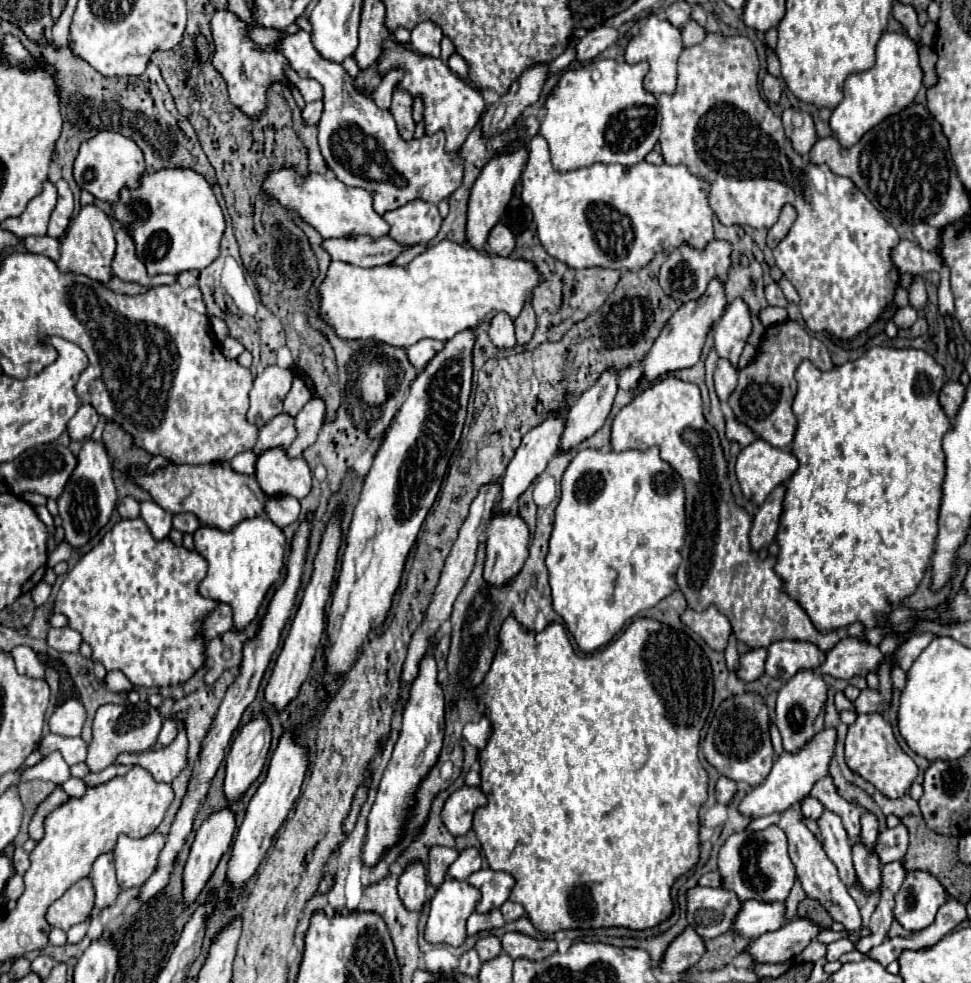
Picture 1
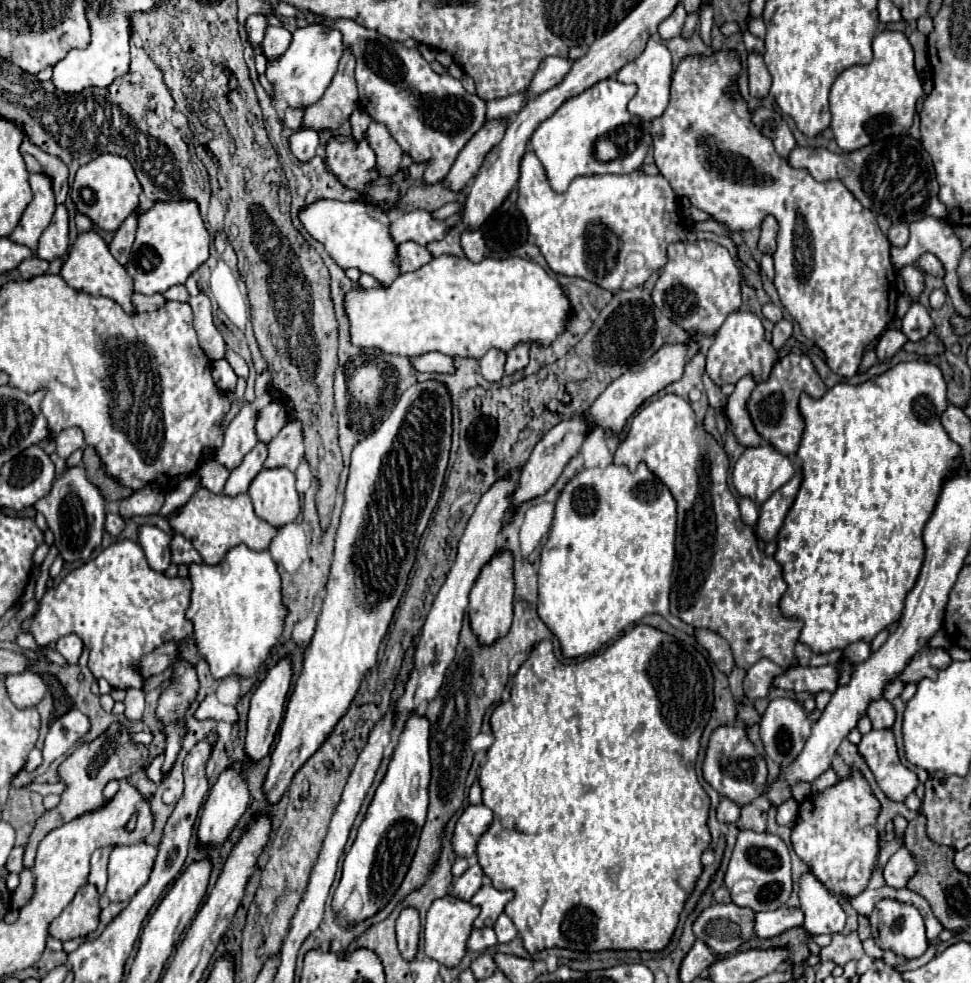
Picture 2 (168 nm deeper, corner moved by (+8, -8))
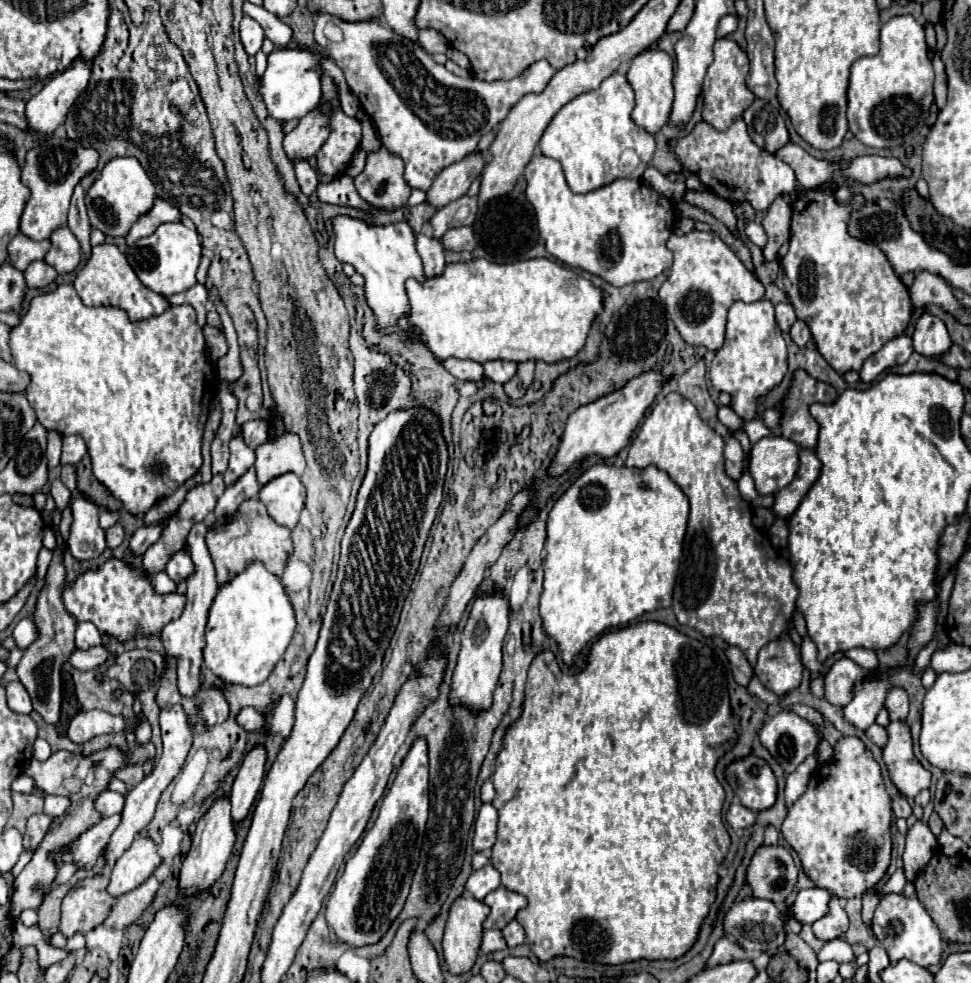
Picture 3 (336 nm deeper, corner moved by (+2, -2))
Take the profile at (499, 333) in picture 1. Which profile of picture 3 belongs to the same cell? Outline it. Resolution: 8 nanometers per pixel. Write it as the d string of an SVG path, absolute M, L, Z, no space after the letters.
M486 361L482 367L484 367L484 377L502 385L516 373L516 363L512 361Z

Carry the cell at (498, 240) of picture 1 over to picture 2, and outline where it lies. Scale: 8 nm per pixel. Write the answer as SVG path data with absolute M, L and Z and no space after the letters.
M464 229L460 235L460 245L462 245L462 251L466 253L466 257L474 263L478 263L486 257L486 243L478 229Z

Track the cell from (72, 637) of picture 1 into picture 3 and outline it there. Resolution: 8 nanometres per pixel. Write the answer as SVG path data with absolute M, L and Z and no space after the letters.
M78 623L74 643L78 649L90 649L94 645L100 645L100 631L92 623Z

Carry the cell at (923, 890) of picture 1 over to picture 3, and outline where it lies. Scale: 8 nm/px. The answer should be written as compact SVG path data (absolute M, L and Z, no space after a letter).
M884 895L874 911L872 919L872 931L880 945L886 949L888 957L892 963L898 959L908 959L920 967L936 965L942 955L942 937L940 929L924 909L924 905L916 897L906 897L906 895Z

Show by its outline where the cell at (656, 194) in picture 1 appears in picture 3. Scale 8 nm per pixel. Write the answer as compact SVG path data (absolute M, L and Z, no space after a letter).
M534 155L530 163L526 165L524 177L528 181L526 199L536 211L536 223L538 223L540 237L546 243L546 251L554 255L558 261L570 267L584 269L592 275L598 275L616 287L654 279L656 275L672 267L672 251L666 247L666 241L676 229L678 219L680 219L676 201L648 187L640 179L616 179L588 193L572 193L564 179L560 163L546 155Z

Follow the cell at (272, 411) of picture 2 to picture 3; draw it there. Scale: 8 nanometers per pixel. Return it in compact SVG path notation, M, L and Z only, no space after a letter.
M266 419L248 421L240 429L242 429L242 435L250 447L258 447L260 443L268 441L268 437L270 437L270 425Z

